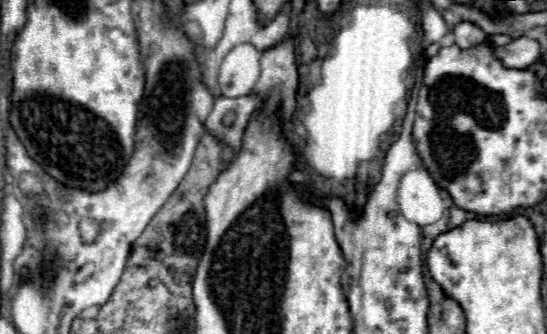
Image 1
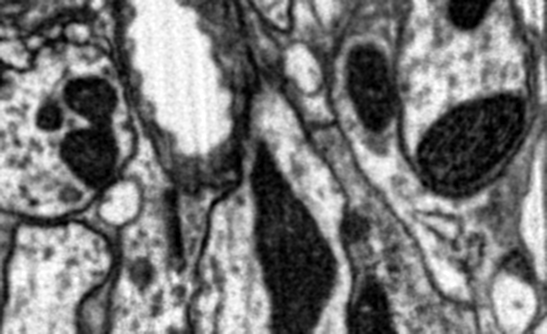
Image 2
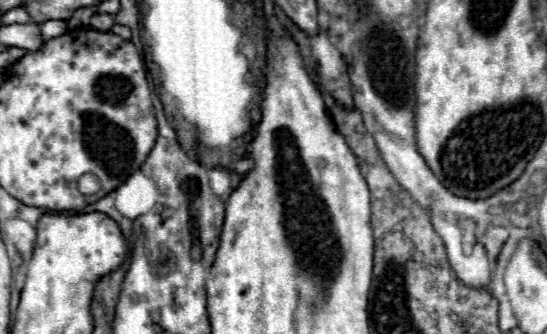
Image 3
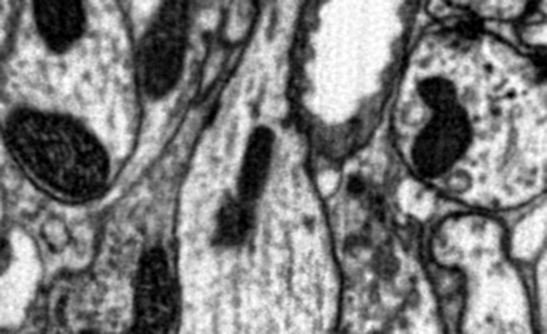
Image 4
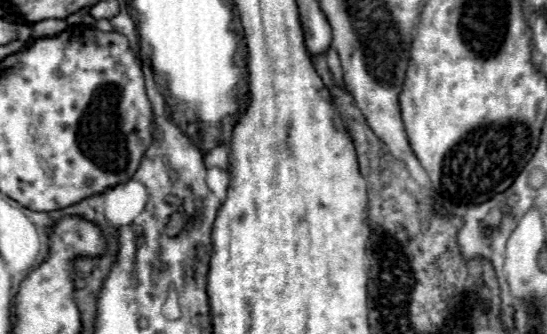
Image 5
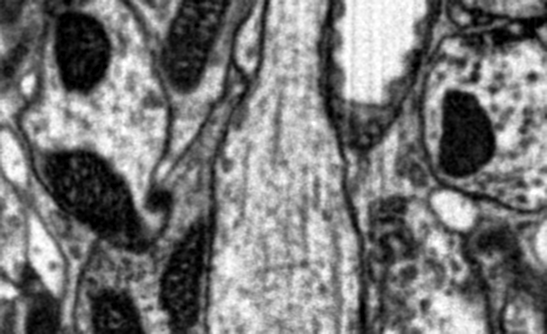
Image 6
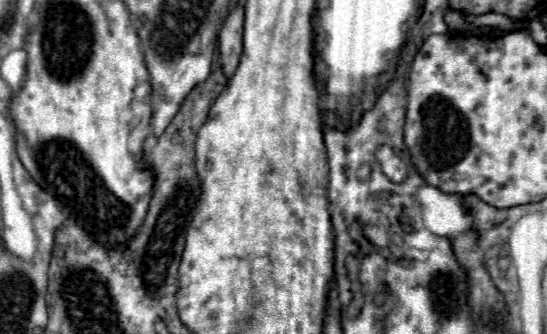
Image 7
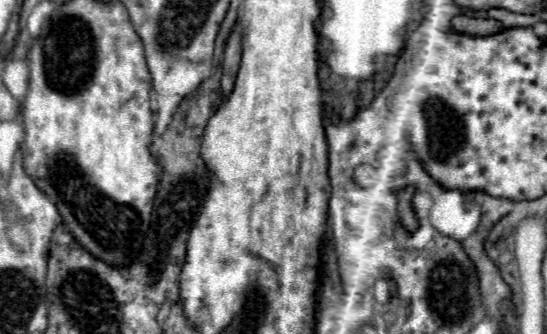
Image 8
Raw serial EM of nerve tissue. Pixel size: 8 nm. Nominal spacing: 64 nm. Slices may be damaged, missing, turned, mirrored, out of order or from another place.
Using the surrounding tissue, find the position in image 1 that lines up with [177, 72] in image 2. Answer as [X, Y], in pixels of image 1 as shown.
[366, 73]

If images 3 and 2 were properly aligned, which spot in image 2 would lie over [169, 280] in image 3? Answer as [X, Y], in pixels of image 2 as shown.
[149, 290]

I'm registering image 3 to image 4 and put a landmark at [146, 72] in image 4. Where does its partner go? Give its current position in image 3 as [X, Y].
[400, 72]

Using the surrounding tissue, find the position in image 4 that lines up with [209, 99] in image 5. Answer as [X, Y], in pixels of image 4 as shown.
[337, 99]

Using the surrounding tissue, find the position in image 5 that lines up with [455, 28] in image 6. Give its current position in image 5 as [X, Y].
[107, 25]

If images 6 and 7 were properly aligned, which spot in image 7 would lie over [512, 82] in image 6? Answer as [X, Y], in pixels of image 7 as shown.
[493, 81]

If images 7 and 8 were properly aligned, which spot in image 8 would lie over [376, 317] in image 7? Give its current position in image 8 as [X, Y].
[376, 313]

